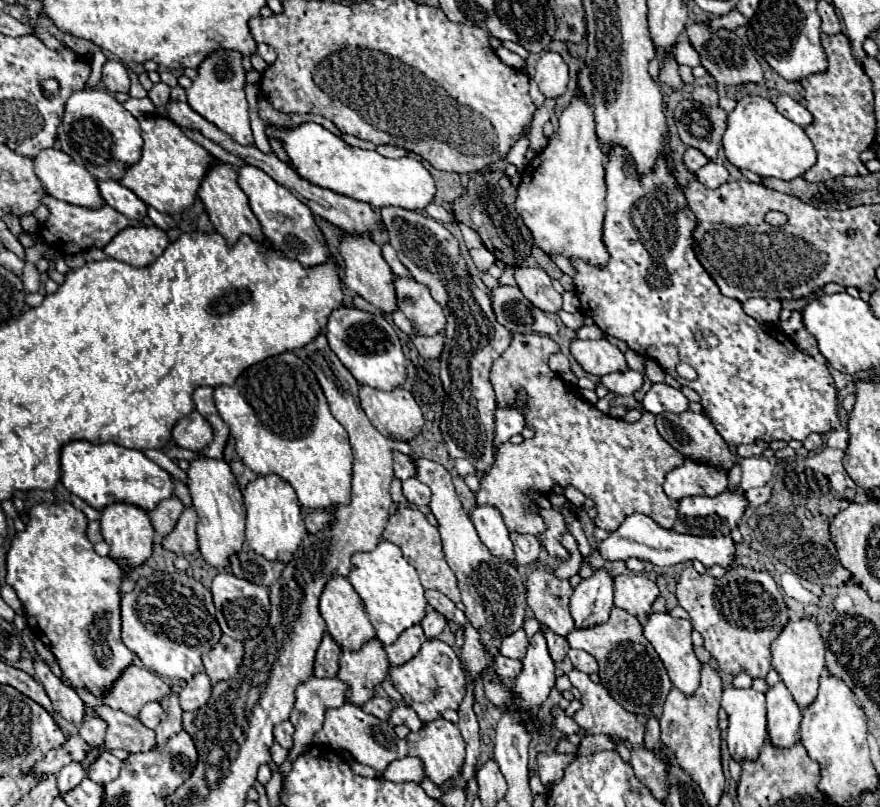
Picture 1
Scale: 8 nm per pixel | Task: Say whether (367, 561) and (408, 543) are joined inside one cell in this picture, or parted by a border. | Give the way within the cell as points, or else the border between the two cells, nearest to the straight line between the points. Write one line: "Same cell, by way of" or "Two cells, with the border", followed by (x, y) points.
Two cells, with the border (382, 539), (392, 542), (392, 544), (396, 544), (400, 548), (406, 562), (418, 571), (420, 582), (425, 589)

